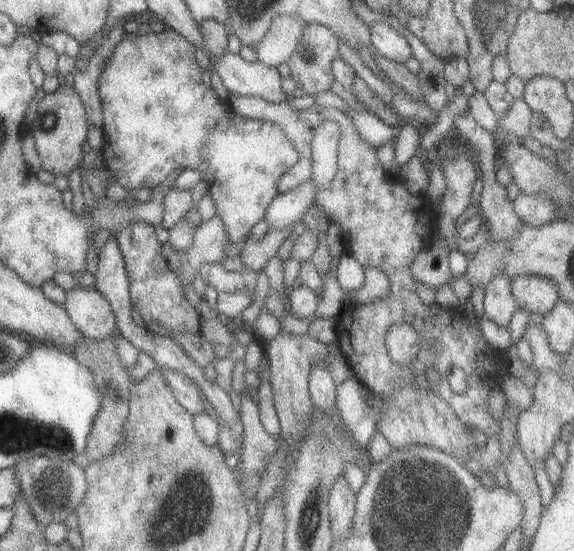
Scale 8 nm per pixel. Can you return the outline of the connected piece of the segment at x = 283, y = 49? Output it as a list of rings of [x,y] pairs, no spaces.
[[[273,16],[264,36],[255,45],[257,60],[275,69],[277,65],[286,63],[301,39],[304,28],[300,17]]]

